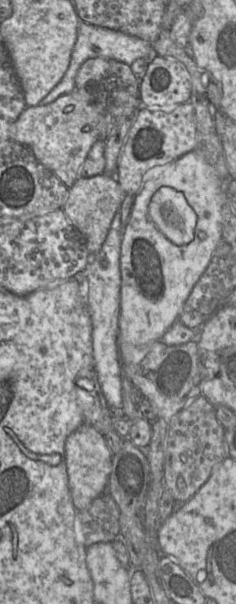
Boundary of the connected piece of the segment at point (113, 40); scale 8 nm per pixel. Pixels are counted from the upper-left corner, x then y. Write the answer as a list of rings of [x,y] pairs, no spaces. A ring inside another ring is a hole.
[[[79,22],[77,40],[74,45],[71,60],[61,81],[46,95],[40,104],[49,104],[61,95],[70,93],[76,88],[76,75],[81,65],[90,58],[103,57],[114,59],[128,65],[132,64],[133,72],[141,79],[148,64],[157,56],[154,48],[145,40],[120,31]]]

